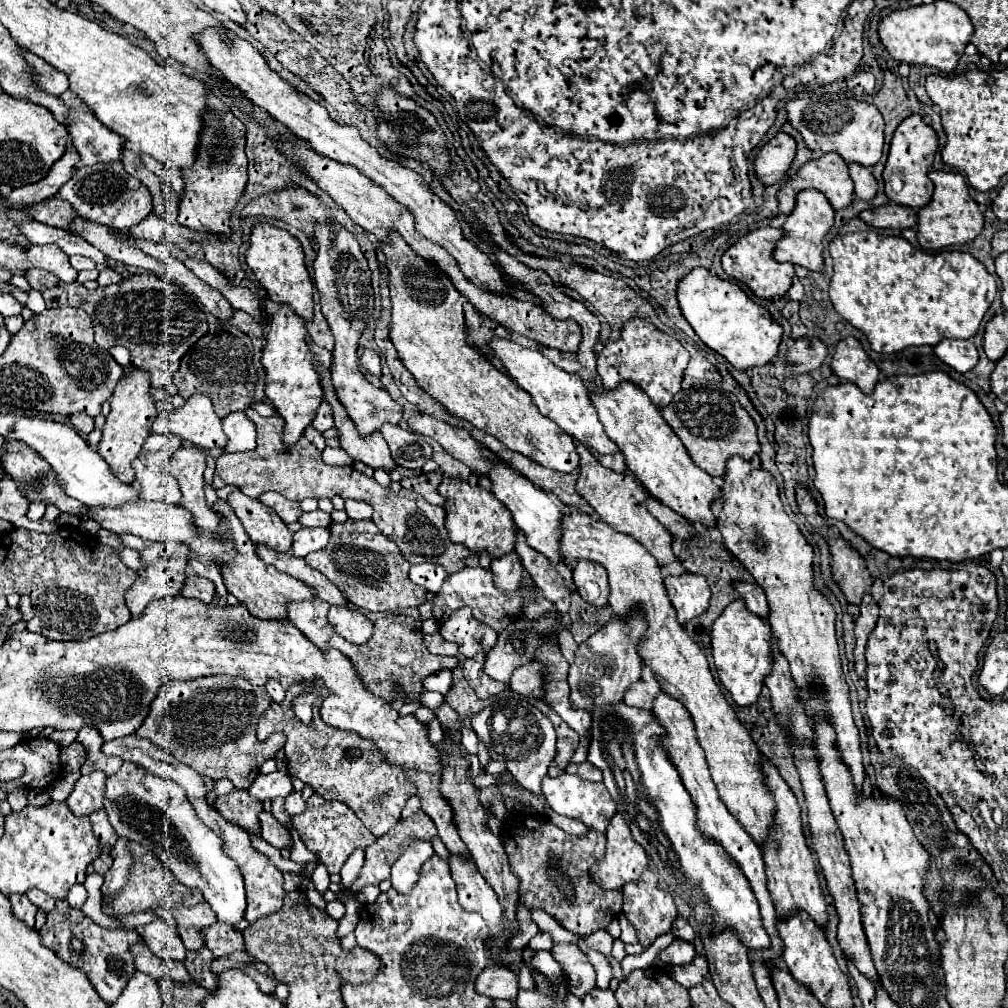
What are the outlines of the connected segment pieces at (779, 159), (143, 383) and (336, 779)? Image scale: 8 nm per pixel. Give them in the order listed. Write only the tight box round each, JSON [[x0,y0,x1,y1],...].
[[755,131,797,185],[99,367,157,483],[257,680,415,837]]

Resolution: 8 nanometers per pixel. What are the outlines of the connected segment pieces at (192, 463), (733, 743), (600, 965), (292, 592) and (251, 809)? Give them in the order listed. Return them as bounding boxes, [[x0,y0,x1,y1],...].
[[169,443,219,531],[561,507,775,845],[577,941,611,989],[215,501,315,621],[215,787,263,835]]

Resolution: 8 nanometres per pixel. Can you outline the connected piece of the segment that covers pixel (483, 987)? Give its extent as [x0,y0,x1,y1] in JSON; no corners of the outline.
[475,963,519,1001]

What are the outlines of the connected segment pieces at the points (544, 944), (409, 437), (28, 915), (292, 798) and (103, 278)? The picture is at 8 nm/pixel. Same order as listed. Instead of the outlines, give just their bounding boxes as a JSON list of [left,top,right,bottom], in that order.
[[529,933,553,951],[381,423,433,469],[9,895,39,927],[285,791,305,817],[97,267,123,287]]

